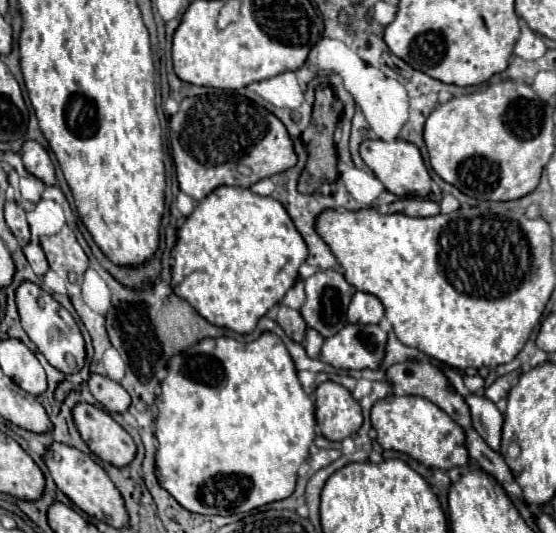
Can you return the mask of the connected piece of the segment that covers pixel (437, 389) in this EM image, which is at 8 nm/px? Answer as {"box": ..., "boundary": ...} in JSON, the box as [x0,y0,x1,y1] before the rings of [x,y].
{"box":[385,361,471,429],"boundary":[[[405,361],[395,363],[385,371],[385,379],[393,385],[403,389],[407,395],[419,395],[435,403],[439,409],[443,409],[457,425],[463,429],[471,427],[471,415],[469,407],[463,401],[461,395],[451,393],[449,381],[441,373],[439,367],[421,361]]]}

